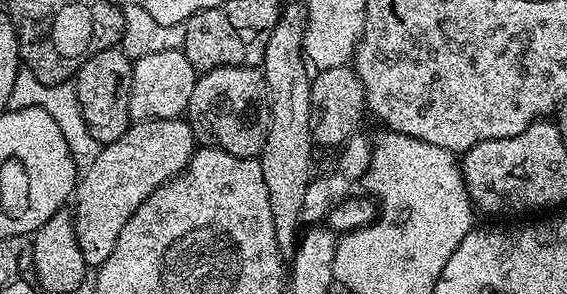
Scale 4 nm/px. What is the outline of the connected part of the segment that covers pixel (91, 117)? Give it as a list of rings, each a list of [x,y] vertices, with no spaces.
[[[119,46],[106,48],[97,54],[93,54],[75,73],[73,83],[77,94],[77,102],[81,106],[81,114],[85,118],[85,126],[89,130],[89,134],[93,134],[93,138],[97,138],[100,146],[117,142],[117,138],[121,138],[121,134],[125,134],[125,130],[131,127],[133,121],[129,114],[129,90],[132,82],[132,57],[125,55],[122,47]]]

